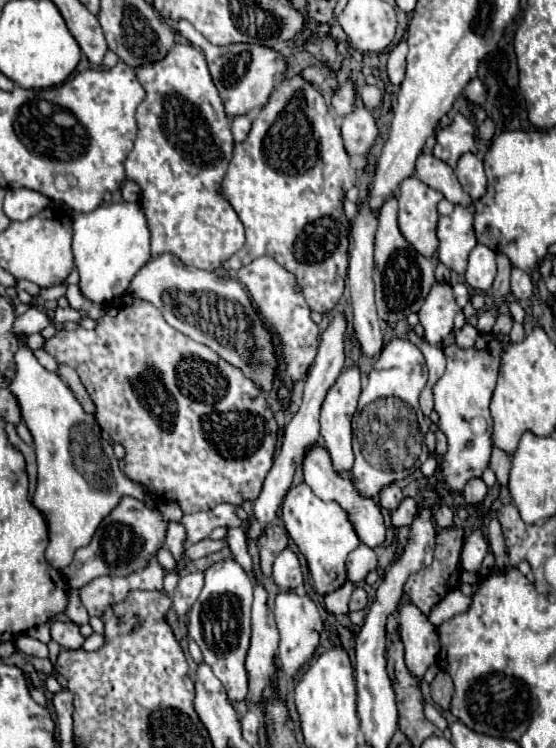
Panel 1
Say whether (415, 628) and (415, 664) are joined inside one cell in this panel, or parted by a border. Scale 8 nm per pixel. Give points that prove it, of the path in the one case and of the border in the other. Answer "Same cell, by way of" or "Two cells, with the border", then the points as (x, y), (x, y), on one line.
Same cell, by way of (419, 646)

